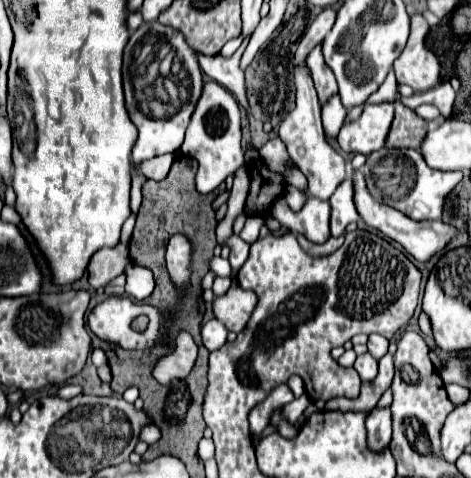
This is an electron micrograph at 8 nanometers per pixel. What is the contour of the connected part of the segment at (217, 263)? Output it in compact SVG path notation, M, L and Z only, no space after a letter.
M214 256L212 262L210 262L210 270L214 270L218 276L226 276L226 278L232 278L236 280L236 272L232 270L230 262L226 258L220 258L220 256Z

